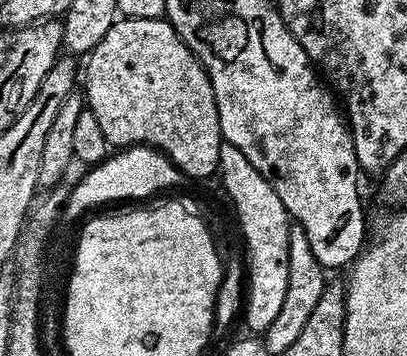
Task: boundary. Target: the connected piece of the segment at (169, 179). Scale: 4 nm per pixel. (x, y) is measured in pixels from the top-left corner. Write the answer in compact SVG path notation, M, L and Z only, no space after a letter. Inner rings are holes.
M129 146L111 154L104 161L85 172L72 193L68 204L62 210L63 220L72 221L84 214L90 207L112 199L134 197L142 199L156 191L183 182L182 172L159 150L151 146ZM115 153L118 153L115 155Z

